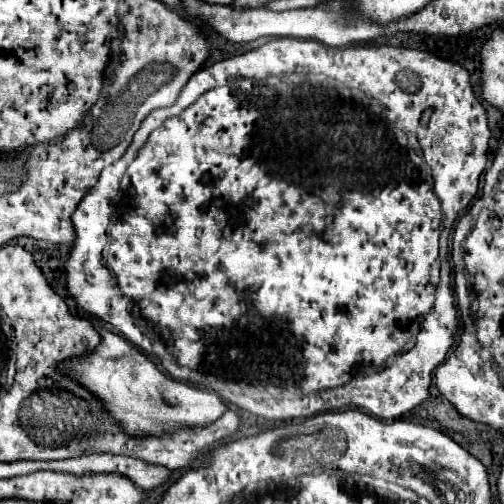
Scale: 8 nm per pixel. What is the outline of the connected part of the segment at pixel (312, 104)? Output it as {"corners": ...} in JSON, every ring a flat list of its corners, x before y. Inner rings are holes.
{"corners":[[282,38,282,40,274,40,274,42,268,42,268,44,264,44,264,46,260,46,260,48,256,48,256,50,252,50,252,52,247,52,247,53,246,53,246,54,242,54,242,56,232,56,232,57,230,57,230,58,228,58,228,59,225,59,225,60,222,60,222,61,220,61,220,62,216,62,216,64,212,64,212,65,210,65,210,66,206,66,206,68,202,68,202,70,198,70,198,72,196,72,196,74,193,74,193,75,192,75,192,78,190,78,190,80,188,80,188,84,186,84,186,86,184,86,184,88,182,88,182,92,180,92,180,94,179,94,179,96,178,96,178,98,176,98,176,102,174,102,174,104,172,104,172,106,168,106,168,108,158,108,158,110,154,110,154,112,150,112,150,116,148,116,148,118,146,118,146,120,144,120,144,122,142,122,142,126,140,126,140,130,138,130,138,132,136,132,136,134,134,134,134,140,132,140,132,144,130,144,130,146,128,146,128,150,126,150,126,152,124,152,124,156,122,156,122,158,120,158,120,160,118,160,118,162,114,162,114,164,112,164,112,166,108,166,108,168,104,168,104,170,102,170,102,174,100,174,100,180,98,180,98,186,96,186,96,188,94,188,94,190,92,190,92,192,90,192,90,194,88,194,88,196,86,196,86,198,84,198,84,200,82,200,82,202,80,202,80,204,78,204,78,208,76,208,76,212,74,212,74,214,72,214,72,222,74,222,74,228,76,228,76,242,74,242,74,246,72,246,72,252,70,252,70,258,68,258,68,262,66,262,66,274,68,274,68,276,66,276,66,286,68,286,68,290,70,290,70,294,72,294,72,296,74,296,74,298,76,298,76,302,78,302,78,306,80,306,80,308,84,308,84,310,86,310,86,312,88,312,88,314,92,314,92,316,98,316,98,318,102,318,102,320,104,320,104,322,108,322,108,324,112,324,112,326,114,326,114,328,118,328,118,330,120,330,120,332,122,332,122,336,124,336,124,338,126,338,126,340,128,340,128,342,132,342,132,344,134,344,134,346,138,346,138,348,140,348,140,346,146,346,146,344,150,344,150,342,148,342,148,338,144,338,144,334,148,334,148,336,150,336,150,340,152,340,152,342,160,342,160,344,162,344,162,346,164,346,164,348,166,348,166,352,168,352,168,354,170,354,170,356,172,356,172,360,174,360,174,362,176,362,176,364,180,364,180,366,184,366,184,368,188,368,188,370,190,370,190,372,192,372,192,374,198,374,198,376,200,376,200,378,210,378,210,380,212,380,212,382,194,382,194,384,208,384,208,386,210,386,210,384,214,384,214,386,218,386,218,390,222,390,222,392,218,392,218,394,220,394,220,396,222,396,222,398,224,398,224,400,230,400,230,402,232,402,232,404,236,404,236,402,237,402,237,404,236,404,236,406,237,406,237,407,238,407,238,408,240,408,240,409,242,409,242,410,244,410,244,411,246,411,246,412,248,412,248,413,250,413,250,414,252,414,252,415,255,415,255,416,260,416,260,417,263,417,263,418,265,418,265,419,268,419,268,420,286,420,286,419,290,419,290,418,295,418,295,419,296,419,296,418,308,418,308,416,312,416,312,414,318,414,318,412,324,412,324,410,326,410,326,408,328,408,328,410,338,410,338,408,346,408,346,406,356,406,356,408,360,408,360,410,364,410,364,412,368,412,368,414,372,414,372,416,378,416,378,418,384,418,384,420,388,420,388,418,396,418,396,416,402,416,402,414,404,414,404,412,408,412,408,410,412,410,412,408,414,408,414,406,418,406,418,404,422,404,422,402,424,402,424,400,426,400,426,398,428,398,428,386,430,386,430,378,432,378,432,370,434,370,434,368,436,368,436,366,438,366,438,364,442,364,442,362,444,362,444,356,446,356,446,352,448,352,448,348,450,348,450,346,452,346,452,336,454,336,454,332,456,332,456,330,458,330,458,324,460,324,460,322,458,322,458,316,456,316,456,308,454,308,454,296,452,296,452,290,450,290,450,272,442,272,442,276,440,276,440,284,438,284,438,288,436,288,436,282,438,282,438,272,440,272,440,260,438,260,438,236,440,236,440,222,442,222,442,224,444,224,444,228,446,228,446,230,450,230,450,228,452,228,452,226,454,226,454,222,456,222,456,218,458,218,458,214,460,214,460,212,462,212,462,210,466,210,466,208,468,208,468,206,470,206,470,202,472,202,472,200,474,200,474,196,476,196,476,192,478,192,478,178,480,178,480,174,482,174,482,170,484,170,484,168,486,168,486,150,488,150,488,140,490,140,490,128,488,128,488,120,486,120,486,110,484,110,484,106,482,106,482,104,480,104,480,100,478,100,478,98,476,98,476,94,474,94,474,88,472,88,472,82,470,82,470,74,468,74,468,70,466,70,466,68,464,68,464,66,460,66,460,64,454,64,454,62,448,62,448,60,442,60,442,58,438,58,438,56,434,56,434,54,430,54,430,52,422,52,422,50,412,50,412,48,394,48,394,46,354,46,354,48,328,48,328,46,324,46,324,44,320,44,320,42,318,42,318,41,317,41,317,40,304,40,304,39,294,39,294,38],[384,106,388,106,388,110,396,110,396,116,400,116,400,120,402,120,402,124,404,124,404,128,406,128,406,130,412,130,412,132,416,132,416,138,420,138,420,148,422,148,422,152,424,152,424,158,422,158,422,154,416,154,416,150,408,150,408,134,404,134,404,130,400,130,400,126,396,126,396,122,388,122,388,118,384,118],[109,229,110,229,110,246,108,246,108,256,106,256,106,262,108,262,108,268,110,268,110,270,108,270,108,268,106,268,106,266,104,266,104,262,102,262,102,251,103,251,103,250,104,250,104,246,106,246,106,242,108,242,108,240,106,240,106,234,108,234,108,232,109,232],[132,304,134,304,134,308,136,308,136,312,138,312,138,316,140,316,140,326,142,326,142,330,144,330,144,334,142,334,142,332,140,332,140,328,136,328,136,322,134,322,134,318,132,318],[414,336,416,336,416,344,414,344,414,348,410,348,410,350,406,350,406,352,402,352,402,350,404,350,404,346,406,346,406,342,408,342,408,340,412,340,412,338,414,338],[290,344,294,344,294,346,298,346,298,348,300,348,300,346,302,346,302,344,314,344,314,350,286,350,286,348,290,348],[386,360,389,360,389,361,388,361,388,363,387,363,387,364,386,364,386,365,385,365,385,366,383,366,383,367,382,367,382,369,381,369,381,370,380,370,380,372,376,372,376,374,374,374,374,376,372,376,372,378,370,378,370,376,360,376,360,375,355,375,355,376,353,376,353,378,352,378,352,374,354,374,354,370,356,370,356,368,368,368,368,366,382,366,382,364,384,364,384,362,386,362],[270,378,278,378,278,380,280,380,280,382,282,382,282,384,284,384,284,386,286,386,286,388,283,388,283,387,278,387,278,386,274,386,274,385,266,385,266,380,270,380]]}

